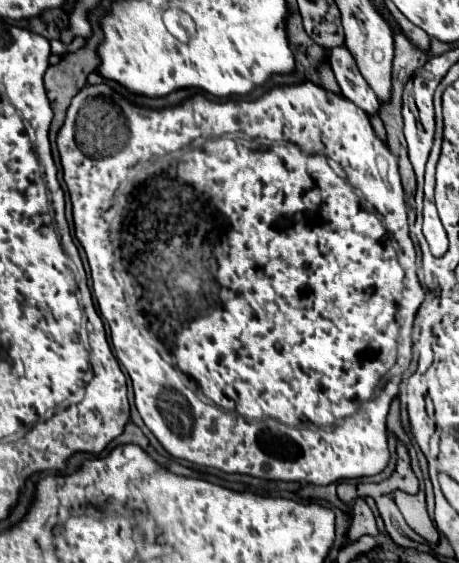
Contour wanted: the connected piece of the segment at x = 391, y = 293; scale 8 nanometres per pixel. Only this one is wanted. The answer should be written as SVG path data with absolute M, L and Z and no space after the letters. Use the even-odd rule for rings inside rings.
M312 82L280 86L258 100L242 100L242 104L216 104L198 94L188 98L182 106L168 110L132 106L106 84L96 84L82 88L78 96L74 96L56 142L64 168L64 182L72 198L76 238L88 256L92 290L100 316L110 326L114 356L132 380L136 408L158 442L174 458L266 480L300 480L324 486L342 478L378 474L390 458L386 444L386 414L413 358L413 322L424 300L424 290L416 276L416 250L406 234L406 202L398 162L388 146L374 136L368 114L344 96L338 98ZM316 156L338 162L346 178L336 176L328 164L326 176L314 174L318 172L318 160L322 160ZM266 418L274 418L288 428L266 428Z

